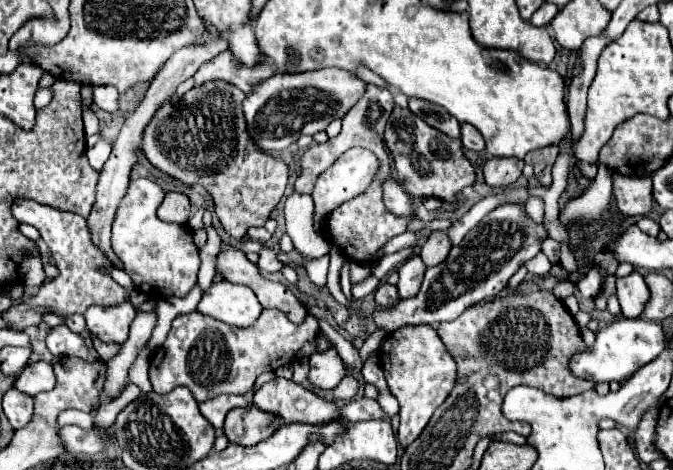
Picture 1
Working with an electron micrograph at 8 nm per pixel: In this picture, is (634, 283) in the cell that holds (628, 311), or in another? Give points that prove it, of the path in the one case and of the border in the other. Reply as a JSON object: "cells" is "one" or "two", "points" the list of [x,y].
{"cells":"one","points":[[630,309]]}

